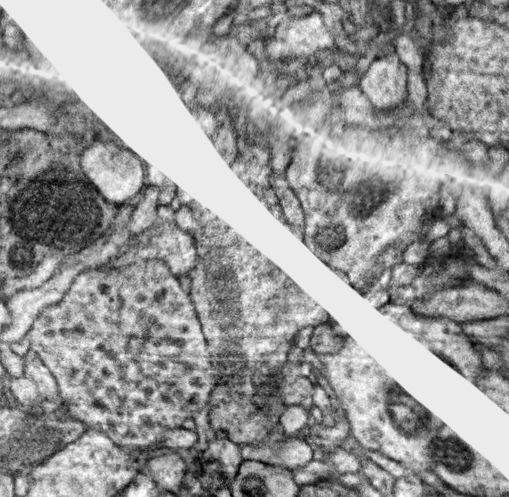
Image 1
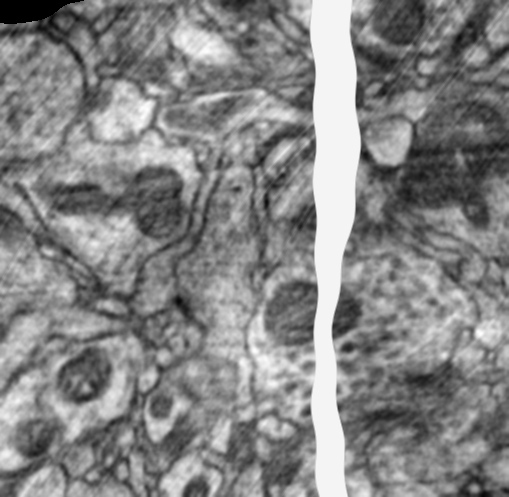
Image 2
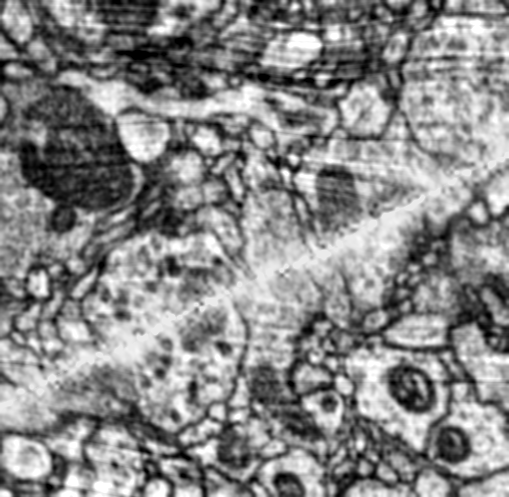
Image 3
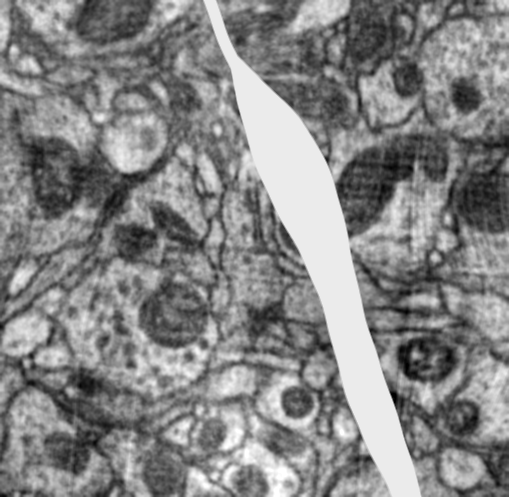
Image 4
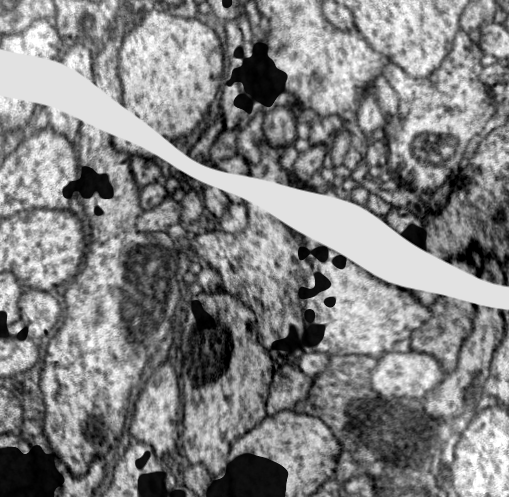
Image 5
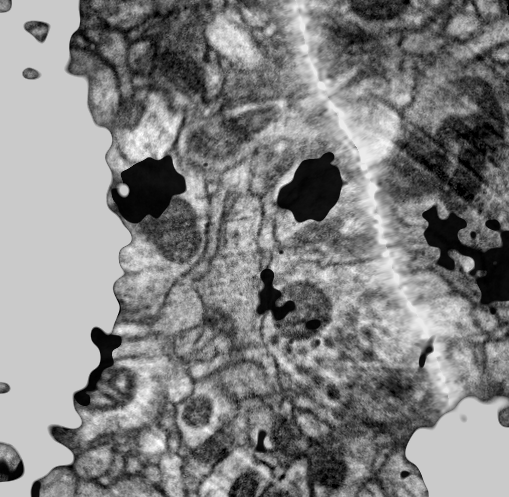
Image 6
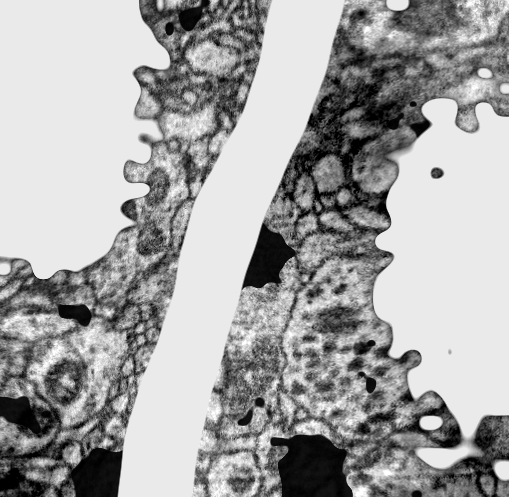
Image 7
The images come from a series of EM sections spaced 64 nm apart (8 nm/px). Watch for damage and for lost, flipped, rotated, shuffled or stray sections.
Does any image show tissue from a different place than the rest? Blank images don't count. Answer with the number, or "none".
5

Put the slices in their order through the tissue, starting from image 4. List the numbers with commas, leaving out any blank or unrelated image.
4, 6, 2, 3, 7, 1

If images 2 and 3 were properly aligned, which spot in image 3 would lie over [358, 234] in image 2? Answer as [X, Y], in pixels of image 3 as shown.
[174, 220]

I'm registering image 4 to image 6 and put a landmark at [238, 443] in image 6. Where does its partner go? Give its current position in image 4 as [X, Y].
[258, 439]

